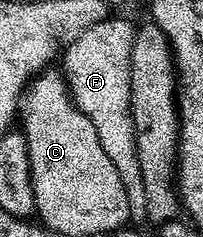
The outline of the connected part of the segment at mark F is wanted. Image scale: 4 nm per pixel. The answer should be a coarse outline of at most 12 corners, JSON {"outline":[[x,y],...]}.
{"outline":[[134,24],[91,25],[65,48],[74,105],[145,214],[131,113]]}

